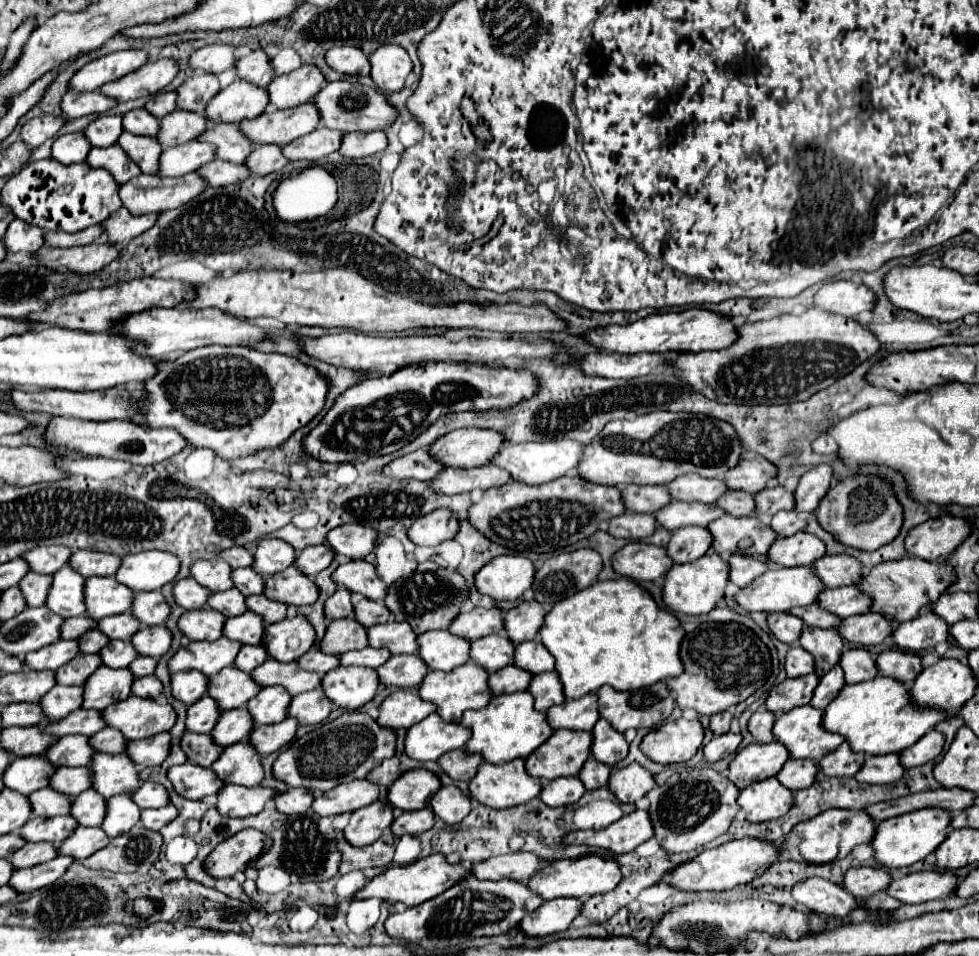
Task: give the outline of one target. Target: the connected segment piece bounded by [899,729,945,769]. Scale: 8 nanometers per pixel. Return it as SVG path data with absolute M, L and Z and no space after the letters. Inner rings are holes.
M931 729L929 733L925 733L915 745L907 747L905 751L901 751L899 761L905 769L917 767L917 765L925 765L927 761L933 761L941 751L943 751L943 735L935 729Z

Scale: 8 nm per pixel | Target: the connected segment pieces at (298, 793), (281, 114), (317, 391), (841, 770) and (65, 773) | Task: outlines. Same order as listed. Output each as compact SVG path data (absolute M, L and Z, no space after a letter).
M287 789L285 793L277 795L273 799L273 803L275 803L275 809L279 813L303 815L303 813L309 811L313 799L315 799L315 793L311 793L307 789Z
M311 103L297 109L267 109L255 119L239 121L241 133L253 145L287 145L293 139L311 133L319 125L319 113Z
M209 345L157 363L157 373L149 381L143 381L143 389L149 393L149 397L141 403L141 415L149 427L171 427L179 431L189 445L207 447L221 459L237 459L277 447L293 431L307 425L325 405L327 381L317 373L317 369L303 365L295 357L263 353L237 345Z
M841 743L839 749L827 753L821 763L817 763L819 771L827 777L853 777L863 765L863 753L853 753L847 743Z
M59 767L57 773L53 773L53 779L49 779L49 785L59 793L77 797L91 787L91 773L85 767Z

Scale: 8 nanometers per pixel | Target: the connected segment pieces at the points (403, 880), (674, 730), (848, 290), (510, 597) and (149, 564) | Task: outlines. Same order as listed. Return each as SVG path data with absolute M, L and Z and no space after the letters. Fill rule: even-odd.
M433 853L429 857L423 857L419 861L413 861L409 865L397 865L397 867L389 867L387 871L379 873L377 877L373 877L365 887L361 887L355 893L355 899L369 899L369 897L379 897L381 901L399 901L405 903L407 907L415 907L421 901L427 901L431 897L437 897L439 893L447 891L449 887L453 887L457 881L461 881L465 875L469 873L469 869L449 863L445 855L441 853Z
M677 719L649 731L641 741L641 751L655 763L671 765L691 759L703 741L701 723Z
M827 281L815 293L815 307L855 319L859 313L875 307L875 295L863 283Z
M501 555L475 573L475 589L493 601L517 601L533 585L535 567L527 557Z
M143 551L137 555L125 555L115 579L137 591L157 591L165 583L171 583L179 573L179 559L165 551Z

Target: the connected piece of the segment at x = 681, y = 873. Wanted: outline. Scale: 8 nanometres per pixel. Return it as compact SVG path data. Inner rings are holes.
M743 837L737 841L729 841L717 849L701 851L695 859L673 869L669 877L661 877L661 883L671 885L673 889L679 891L729 891L737 885L753 881L775 861L777 861L777 849L773 843Z

